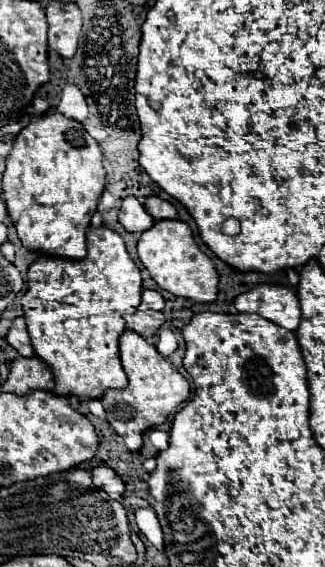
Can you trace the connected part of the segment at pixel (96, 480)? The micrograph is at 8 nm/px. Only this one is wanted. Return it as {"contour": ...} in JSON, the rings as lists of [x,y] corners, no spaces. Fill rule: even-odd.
{"contour":[[[97,466],[91,470],[93,484],[107,494],[123,494],[125,492],[125,482],[119,478],[119,474],[107,466]]]}

